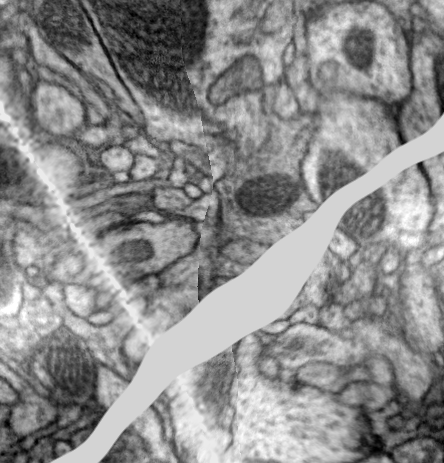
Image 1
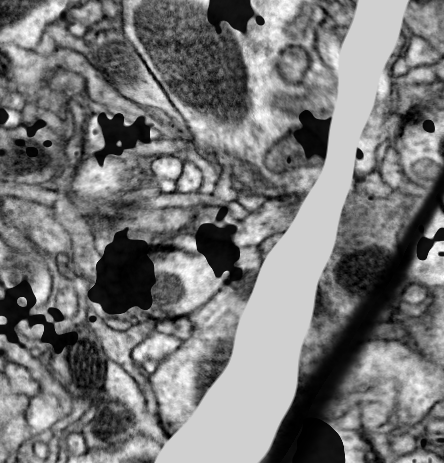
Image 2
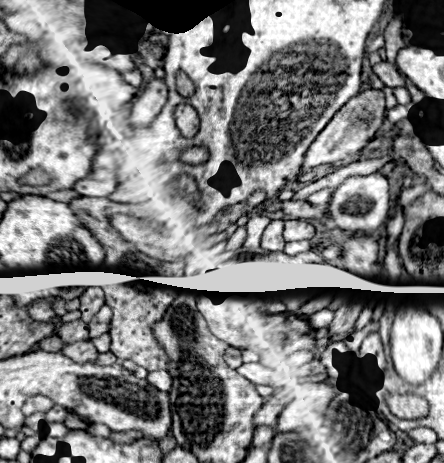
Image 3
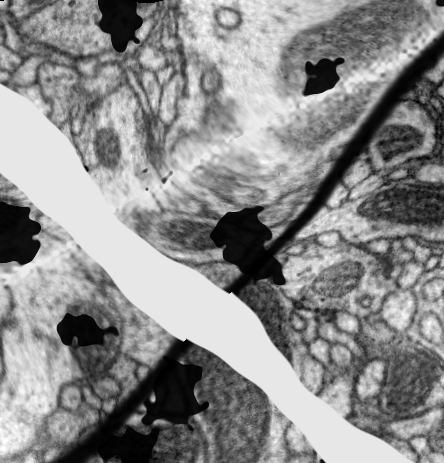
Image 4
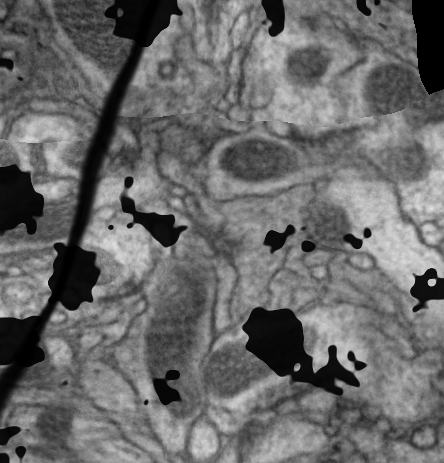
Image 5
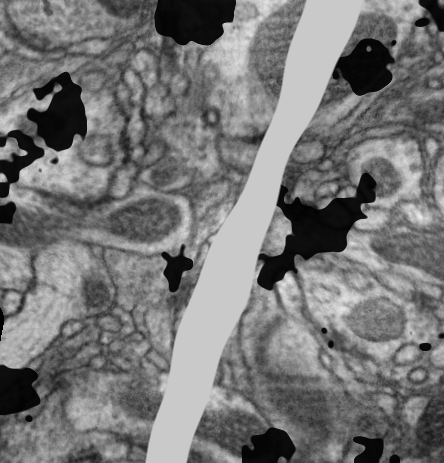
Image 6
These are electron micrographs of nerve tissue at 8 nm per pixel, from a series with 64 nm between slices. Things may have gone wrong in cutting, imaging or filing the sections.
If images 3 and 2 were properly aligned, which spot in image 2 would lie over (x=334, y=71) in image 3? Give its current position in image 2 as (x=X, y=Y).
(x=147, y=25)

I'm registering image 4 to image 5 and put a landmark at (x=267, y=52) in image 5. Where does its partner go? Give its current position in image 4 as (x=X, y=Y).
(x=129, y=125)

